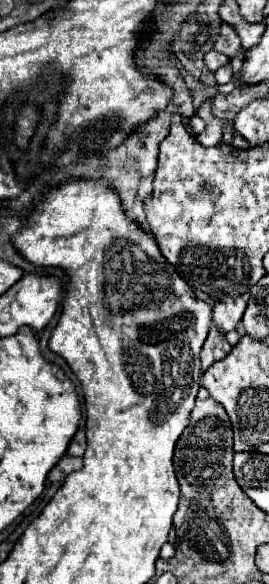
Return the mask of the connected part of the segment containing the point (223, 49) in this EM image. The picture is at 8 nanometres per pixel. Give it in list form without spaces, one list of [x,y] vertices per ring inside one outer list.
[[[223,23],[223,27],[221,27],[221,37],[219,37],[217,43],[215,43],[215,51],[227,55],[229,59],[233,59],[237,53],[243,53],[241,41],[239,41],[237,33],[235,33],[233,27],[229,27],[227,23]]]

